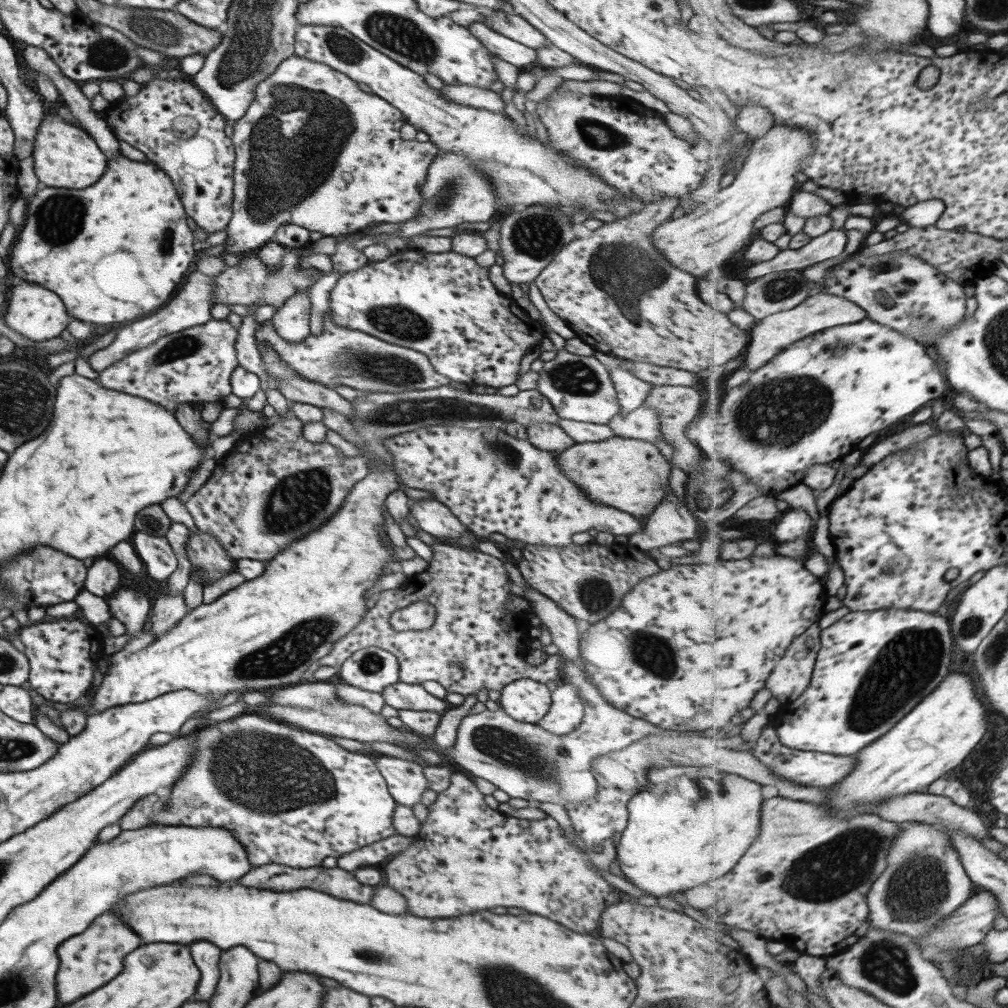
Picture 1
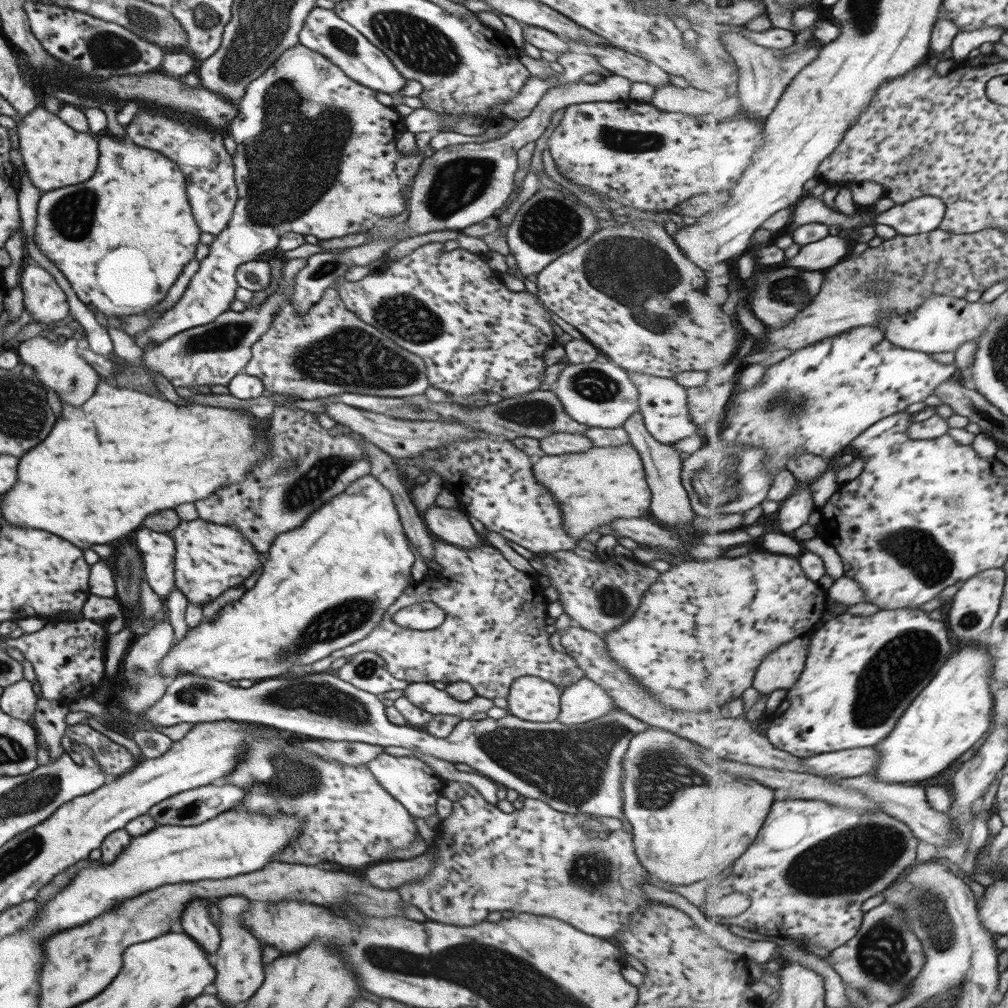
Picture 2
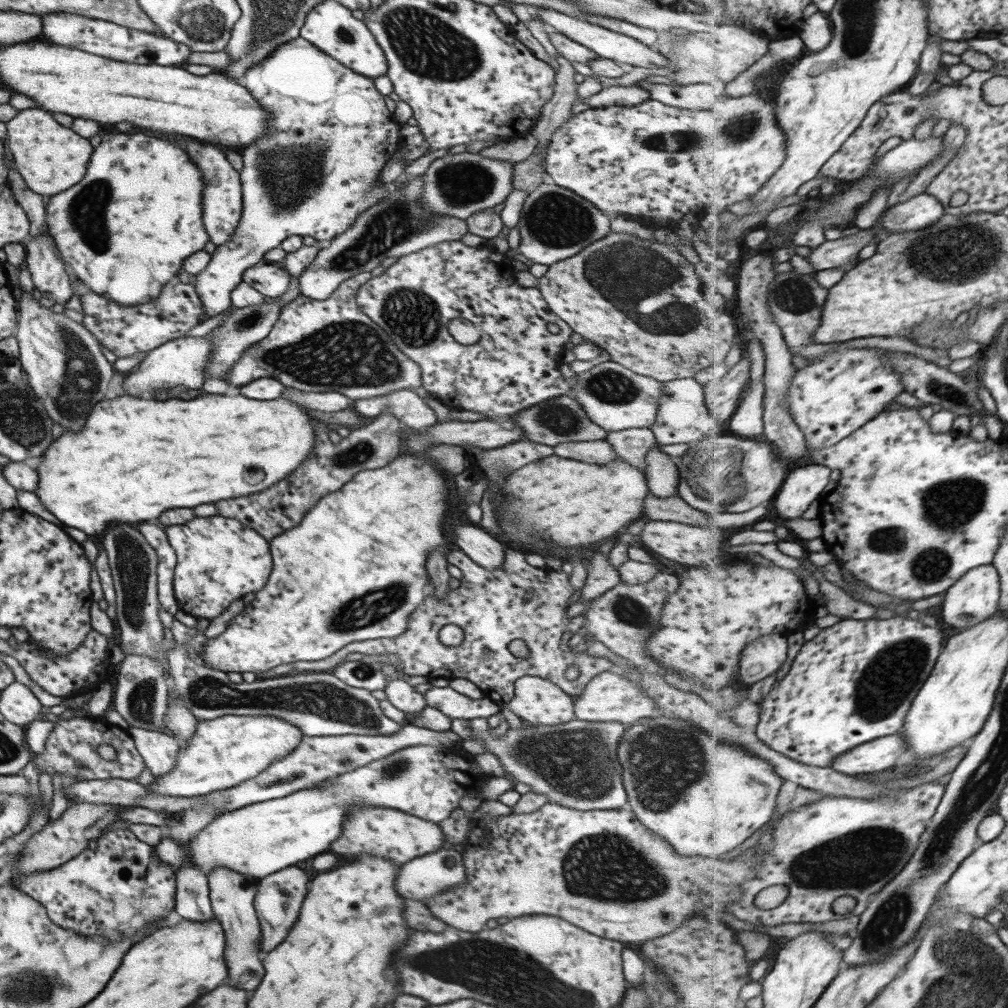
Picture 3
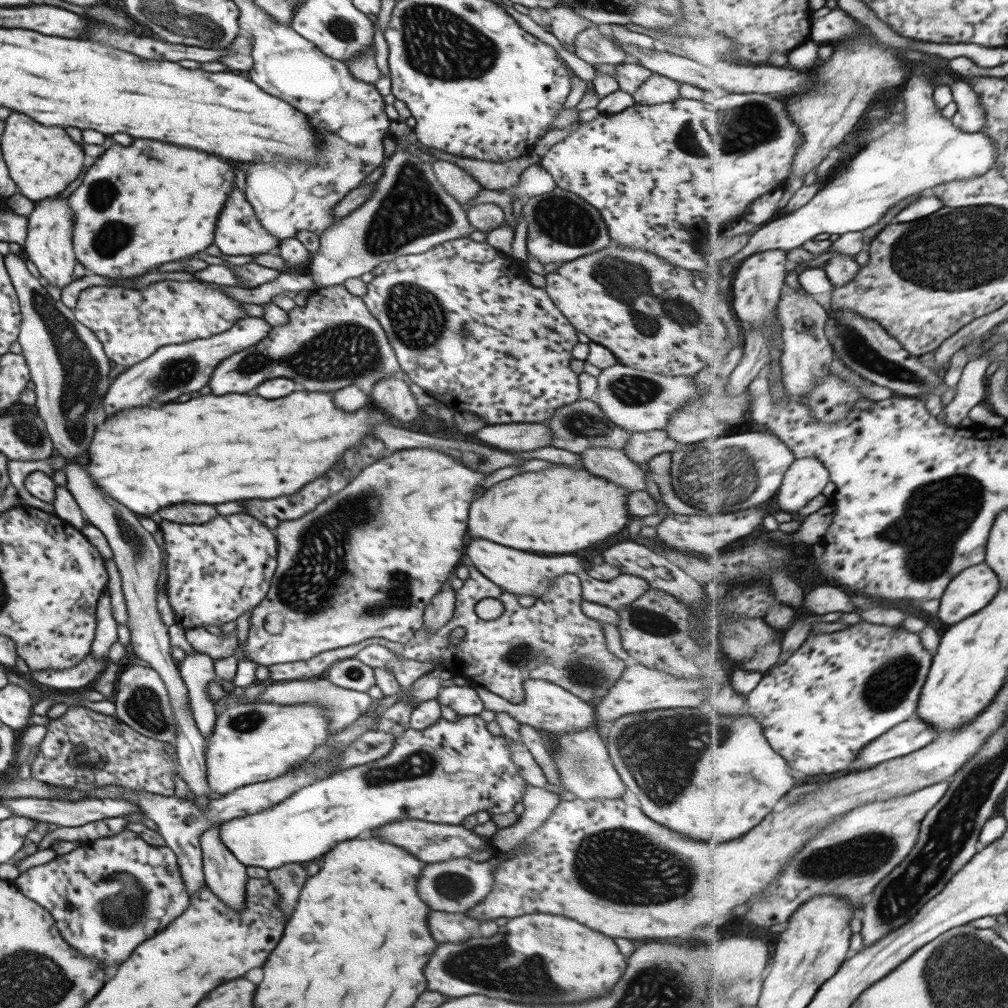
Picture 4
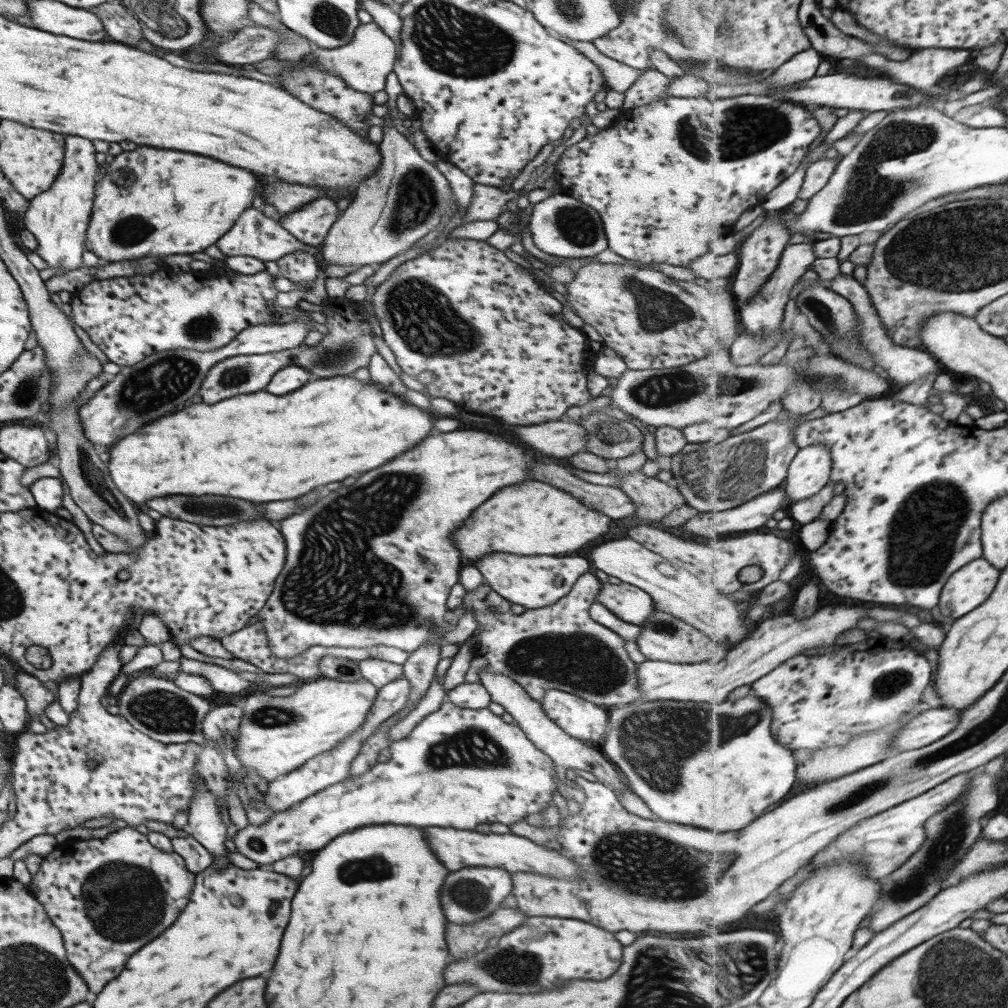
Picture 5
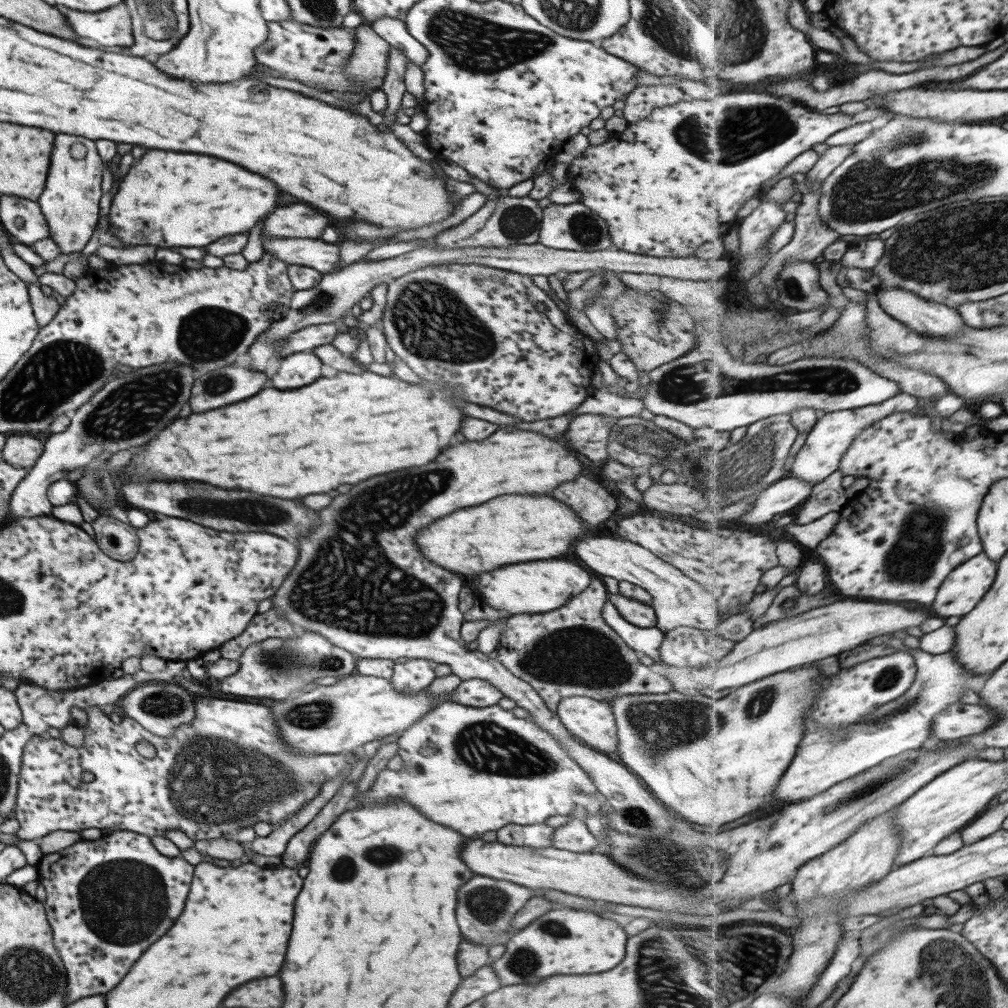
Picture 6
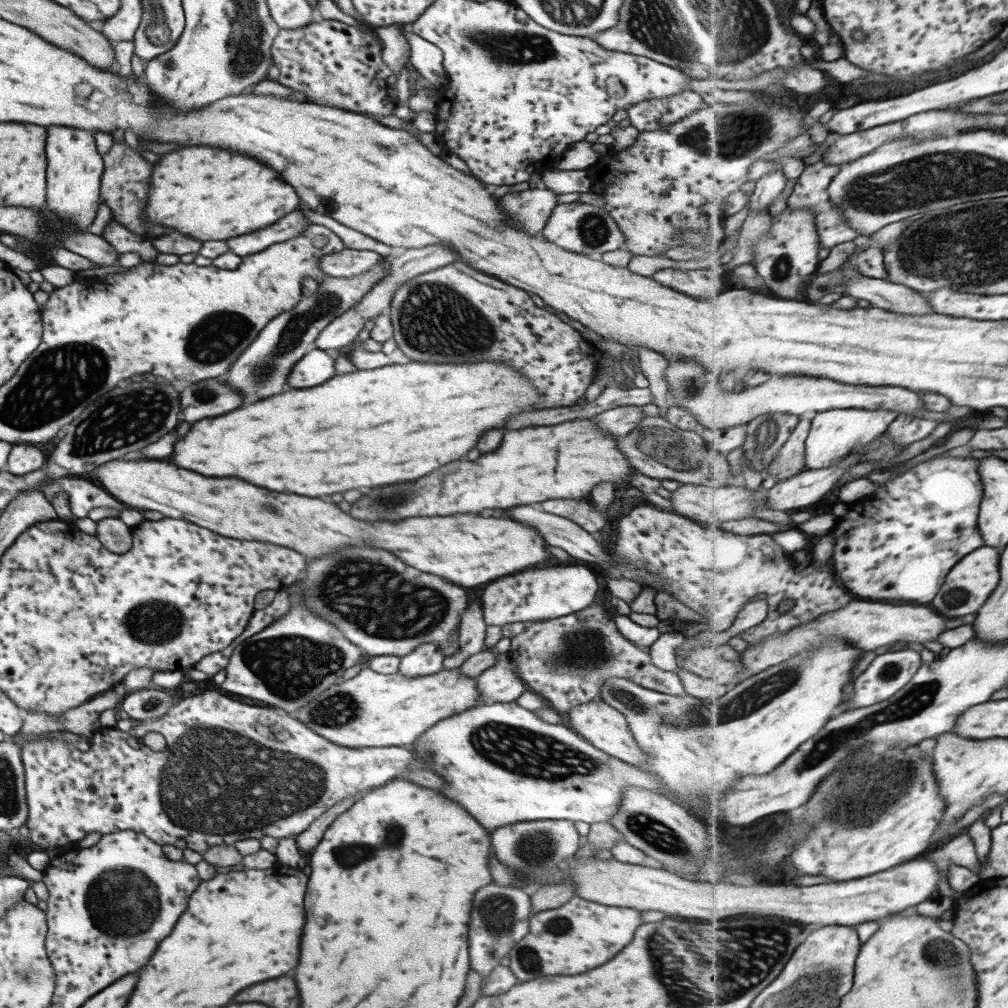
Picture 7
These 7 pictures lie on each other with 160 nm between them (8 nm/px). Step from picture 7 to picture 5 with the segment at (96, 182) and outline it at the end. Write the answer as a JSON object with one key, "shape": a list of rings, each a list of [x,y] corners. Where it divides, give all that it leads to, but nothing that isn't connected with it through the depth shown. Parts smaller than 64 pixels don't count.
{"shape":[[[65,136],[65,150],[57,176],[47,190],[28,201],[27,210],[22,215],[22,226],[37,241],[35,252],[49,268],[60,268],[67,272],[82,266],[82,254],[86,248],[85,233],[90,223],[98,175],[94,156],[95,149],[91,141]]]}

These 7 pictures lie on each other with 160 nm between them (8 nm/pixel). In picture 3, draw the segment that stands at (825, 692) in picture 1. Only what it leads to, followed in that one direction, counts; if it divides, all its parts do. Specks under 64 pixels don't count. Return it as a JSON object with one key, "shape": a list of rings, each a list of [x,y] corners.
{"shape":[[[897,616],[888,620],[843,619],[829,628],[822,629],[816,637],[803,644],[795,656],[789,672],[778,683],[775,683],[773,690],[760,702],[761,720],[754,728],[756,735],[773,750],[785,754],[795,761],[809,766],[823,766],[825,768],[831,766],[835,758],[841,757],[841,754],[845,754],[856,746],[864,745],[876,738],[888,737],[890,734],[901,732],[908,711],[911,709],[912,701],[915,700],[925,681],[928,680],[942,653],[943,644],[941,644],[941,640],[943,640],[943,634],[939,628],[925,626],[919,620],[897,618]]]}

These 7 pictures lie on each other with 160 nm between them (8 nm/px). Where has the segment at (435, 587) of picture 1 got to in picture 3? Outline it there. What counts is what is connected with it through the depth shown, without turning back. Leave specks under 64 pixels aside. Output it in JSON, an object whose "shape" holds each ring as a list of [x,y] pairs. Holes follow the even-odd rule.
{"shape":[[[449,550],[444,552],[448,564],[452,564],[461,571],[460,586],[451,588],[447,596],[442,600],[433,598],[431,594],[425,594],[422,604],[407,617],[408,626],[403,634],[395,638],[377,638],[371,641],[360,641],[359,643],[349,643],[336,650],[333,654],[323,657],[321,660],[314,661],[297,661],[292,662],[292,673],[323,673],[329,668],[337,666],[347,654],[361,653],[364,655],[371,654],[388,654],[398,664],[400,674],[407,676],[426,676],[430,678],[465,678],[473,682],[482,692],[483,697],[487,697],[500,705],[504,705],[514,693],[514,681],[525,675],[533,675],[545,680],[551,681],[557,685],[563,692],[566,692],[572,698],[579,696],[587,682],[597,674],[605,672],[610,667],[610,662],[605,657],[589,656],[584,651],[578,652],[574,649],[567,648],[567,651],[559,648],[559,638],[566,630],[567,600],[571,598],[573,589],[567,581],[569,573],[562,571],[553,571],[549,568],[535,568],[525,563],[523,560],[524,553],[515,550],[504,550],[504,564],[495,570],[485,570],[477,563],[473,562],[468,556],[465,556],[459,550]],[[528,590],[534,590],[534,595],[527,601],[523,601],[523,596]],[[445,624],[455,624],[463,630],[463,640],[457,647],[445,646],[438,641],[438,632]],[[511,640],[523,640],[529,649],[529,656],[518,658],[507,649],[507,644]],[[567,668],[577,668],[577,677],[573,680],[565,678]]]}

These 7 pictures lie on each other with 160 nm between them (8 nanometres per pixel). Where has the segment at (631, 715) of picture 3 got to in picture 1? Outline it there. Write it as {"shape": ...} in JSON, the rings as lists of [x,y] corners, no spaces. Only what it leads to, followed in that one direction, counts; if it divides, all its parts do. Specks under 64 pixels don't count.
{"shape":[[[559,682],[550,697],[550,707],[537,724],[556,735],[567,734],[581,722],[584,702],[576,686],[567,682]]]}

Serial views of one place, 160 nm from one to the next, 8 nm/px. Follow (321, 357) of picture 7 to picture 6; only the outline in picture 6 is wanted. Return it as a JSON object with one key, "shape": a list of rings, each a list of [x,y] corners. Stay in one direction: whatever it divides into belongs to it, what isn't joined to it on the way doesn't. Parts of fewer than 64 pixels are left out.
{"shape":[[[293,353],[282,357],[271,382],[277,390],[293,390],[307,386],[321,377],[321,361],[313,353]]]}

